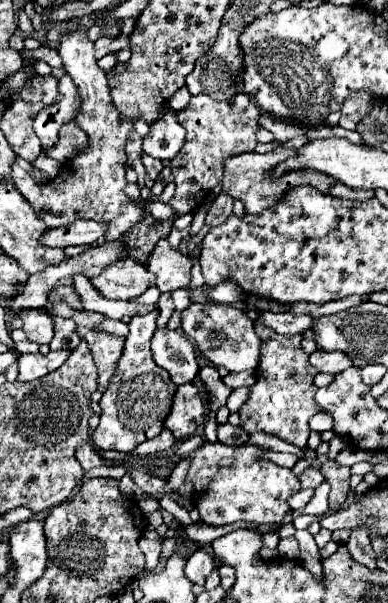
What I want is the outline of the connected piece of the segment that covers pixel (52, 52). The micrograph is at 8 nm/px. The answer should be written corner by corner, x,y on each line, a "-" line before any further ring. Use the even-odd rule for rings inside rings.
25,49
25,53
21,53
21,57
35,57
35,59
41,59
45,63
49,63
51,67
63,67
61,63
61,57
57,57
57,49

